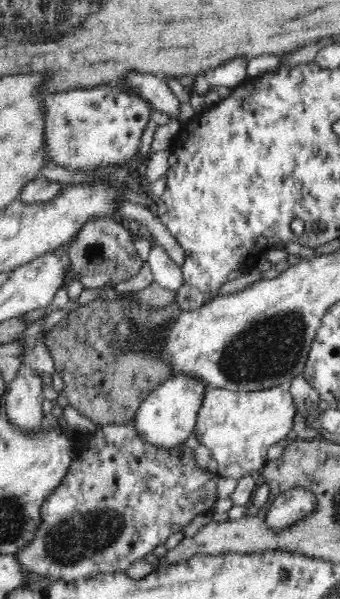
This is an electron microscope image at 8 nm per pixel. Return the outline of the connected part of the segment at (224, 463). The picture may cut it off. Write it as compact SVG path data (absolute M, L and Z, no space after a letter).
M283 386L256 390L251 392L237 392L224 388L209 388L204 395L204 401L197 419L196 433L202 446L210 449L212 458L218 463L219 478L234 478L258 474L268 462L267 453L272 445L286 441L288 433L294 427L294 417L299 417L292 397L292 391Z

